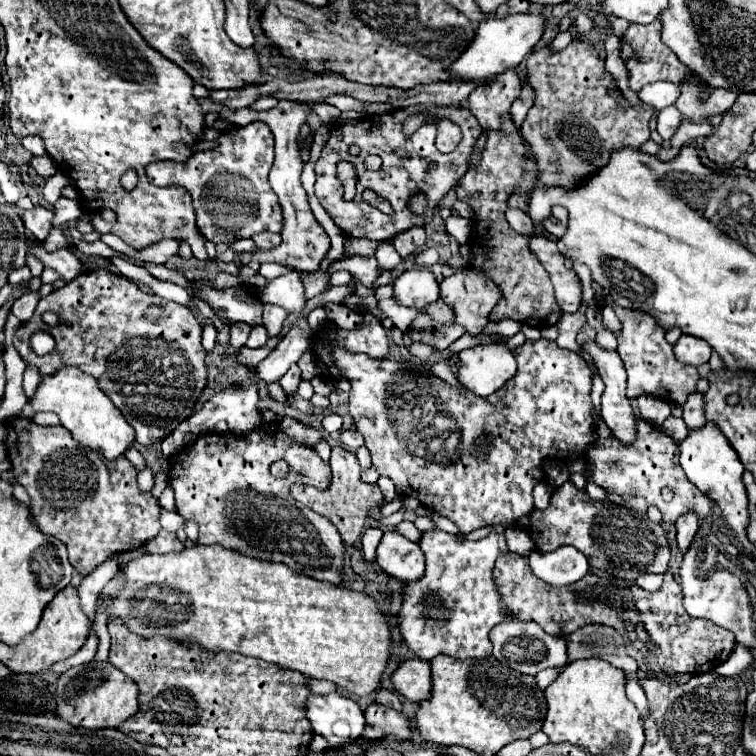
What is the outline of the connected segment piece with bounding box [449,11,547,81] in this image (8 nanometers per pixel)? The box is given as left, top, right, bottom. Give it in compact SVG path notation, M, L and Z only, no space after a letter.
M515 13L507 19L497 19L497 17L487 17L485 21L479 23L477 35L473 43L467 47L467 51L451 65L451 73L459 75L463 81L475 81L475 79L485 79L489 75L505 73L509 69L515 69L525 55L535 47L535 43L541 39L545 31L545 21L547 17L543 13Z

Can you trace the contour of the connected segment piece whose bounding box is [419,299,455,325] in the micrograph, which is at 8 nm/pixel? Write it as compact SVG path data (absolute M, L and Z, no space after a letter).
M439 299L435 305L427 305L427 309L421 309L419 313L427 313L439 325L451 325L455 321L453 309L443 299Z

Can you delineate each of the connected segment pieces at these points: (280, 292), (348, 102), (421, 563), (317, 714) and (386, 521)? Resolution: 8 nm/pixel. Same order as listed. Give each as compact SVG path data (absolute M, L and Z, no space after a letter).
M289 271L273 279L259 293L259 301L285 307L289 313L299 313L307 301L303 295L303 283L299 279L299 271Z
M329 95L317 103L327 103L327 105L333 105L337 107L339 111L359 111L361 109L361 101L353 99L353 97L347 97L347 95Z
M397 531L383 533L375 561L389 577L405 583L417 581L425 573L425 557L421 547Z
M311 693L305 713L313 733L325 737L331 749L357 741L365 729L365 717L359 705L339 693Z
M401 508L399 511L393 513L390 516L382 516L381 518L378 519L379 526L384 526L384 527L395 527L397 526L400 522L404 520L404 513L405 513L405 508Z

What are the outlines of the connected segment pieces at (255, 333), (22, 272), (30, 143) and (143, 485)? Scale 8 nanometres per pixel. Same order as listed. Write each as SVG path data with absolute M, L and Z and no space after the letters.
M253 327L246 342L247 347L263 347L269 339L268 333L264 327Z
M25 265L21 267L21 269L11 271L9 277L7 277L7 283L9 283L9 285L15 285L15 283L21 283L21 281L27 281L27 279L31 279L31 271L29 267Z
M29 135L29 137L23 137L21 139L21 145L27 149L27 151L31 151L33 155L45 155L45 145L43 145L43 139L41 137L37 137L37 135Z
M149 467L138 472L137 482L141 491L151 491L153 489L153 473L151 473Z

